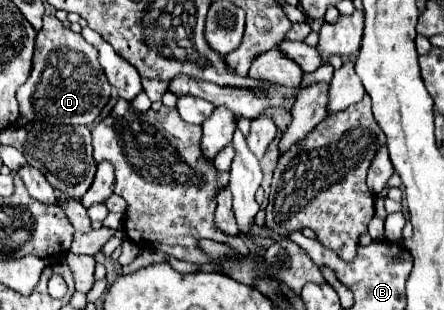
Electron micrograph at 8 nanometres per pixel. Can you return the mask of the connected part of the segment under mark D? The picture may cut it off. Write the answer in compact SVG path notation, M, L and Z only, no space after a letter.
M44 16L44 26L36 34L32 72L16 94L20 104L20 126L24 126L26 120L90 126L108 104L110 94L112 86L98 64L98 50L88 44L82 34L66 28L56 16Z

